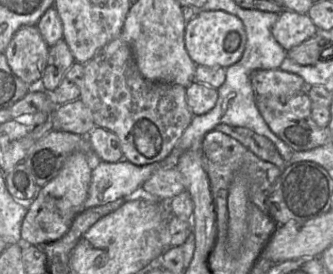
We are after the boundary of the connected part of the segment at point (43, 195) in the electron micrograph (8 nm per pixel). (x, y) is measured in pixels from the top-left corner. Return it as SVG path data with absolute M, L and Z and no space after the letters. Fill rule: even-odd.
M74 152L67 157L58 174L38 193L28 208L21 225L22 243L35 246L47 246L62 238L70 229L75 216L82 211L82 204L87 198L91 182L92 169L87 157L81 152Z

